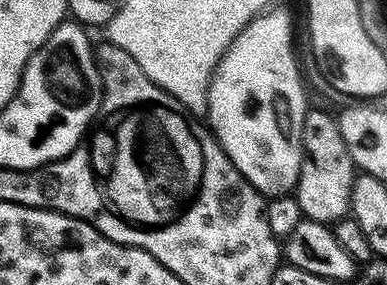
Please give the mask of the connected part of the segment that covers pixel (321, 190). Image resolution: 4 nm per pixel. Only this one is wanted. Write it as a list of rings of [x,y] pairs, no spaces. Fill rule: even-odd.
[[[307,108],[302,124],[302,166],[296,186],[303,218],[330,225],[347,216],[350,213],[355,176],[352,155],[348,155],[348,147],[344,147],[337,116],[333,112],[325,113],[322,109]]]

